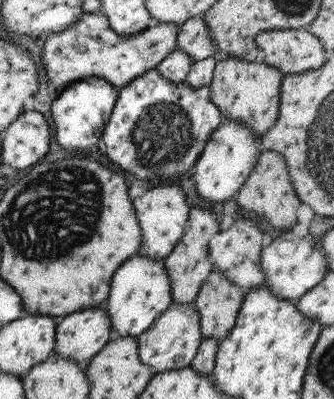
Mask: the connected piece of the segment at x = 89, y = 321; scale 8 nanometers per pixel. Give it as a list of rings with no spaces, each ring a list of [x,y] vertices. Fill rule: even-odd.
[[[94,306],[75,311],[57,320],[54,354],[85,364],[111,339],[106,310]]]

